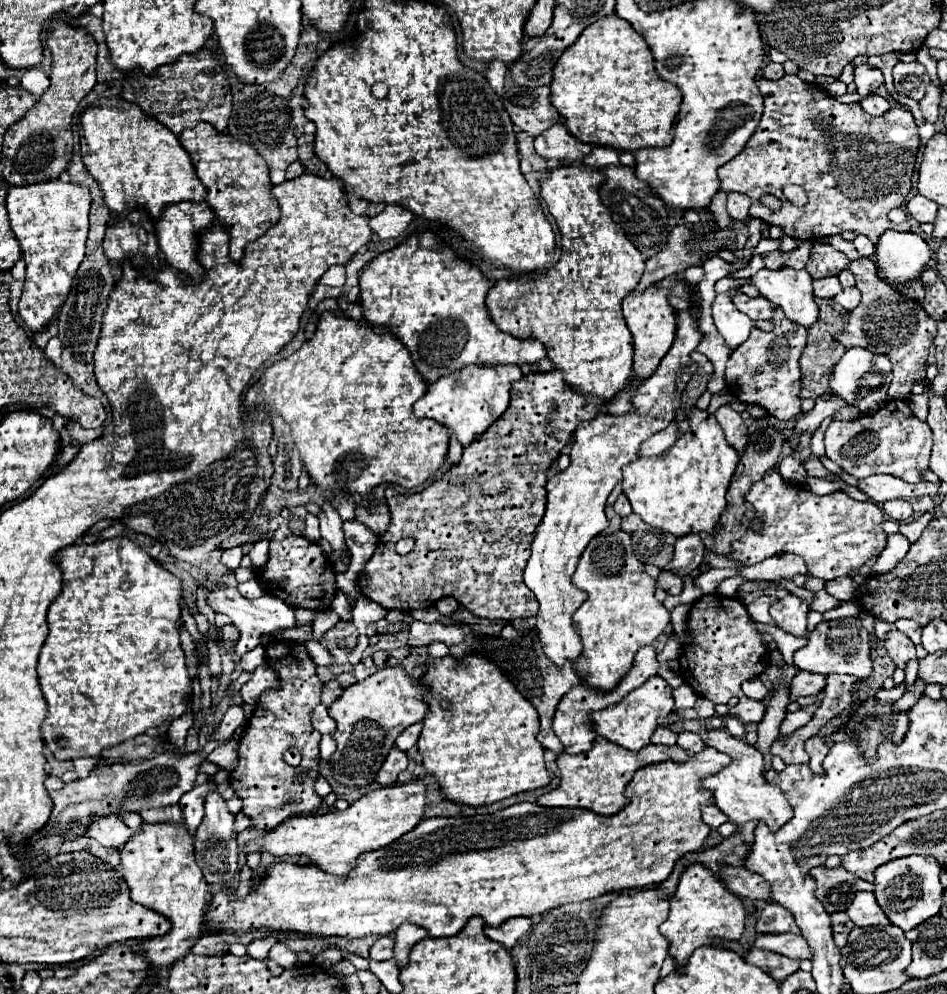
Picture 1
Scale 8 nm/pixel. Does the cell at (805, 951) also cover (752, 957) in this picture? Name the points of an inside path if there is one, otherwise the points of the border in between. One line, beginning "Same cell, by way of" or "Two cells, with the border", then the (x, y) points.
Two cells, with the border (754, 946), (760, 948), (761, 950), (777, 952), (777, 954), (782, 954), (787, 958), (800, 961)

